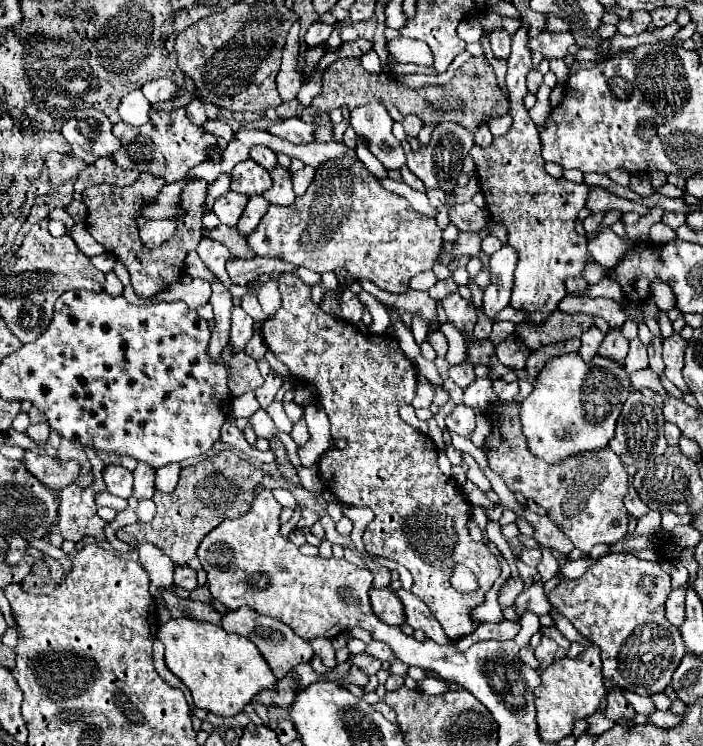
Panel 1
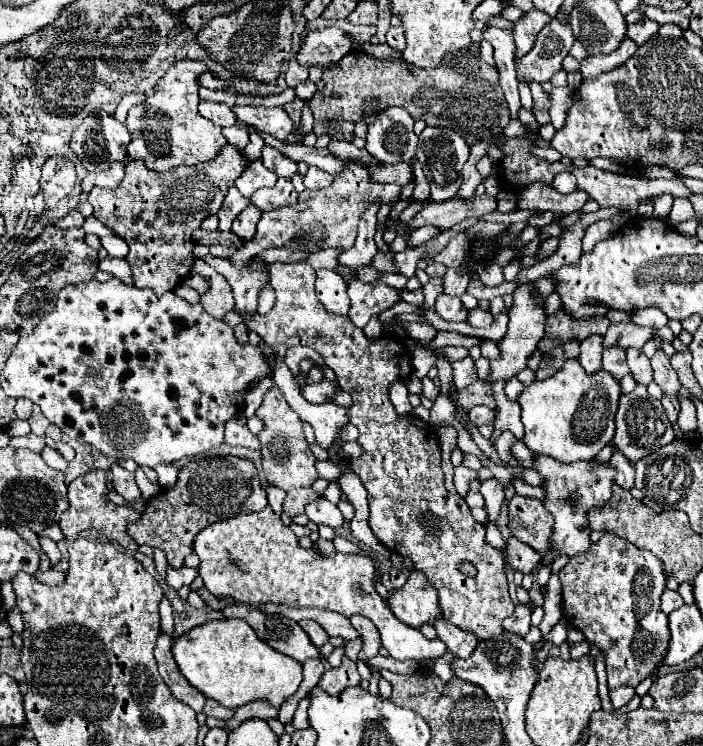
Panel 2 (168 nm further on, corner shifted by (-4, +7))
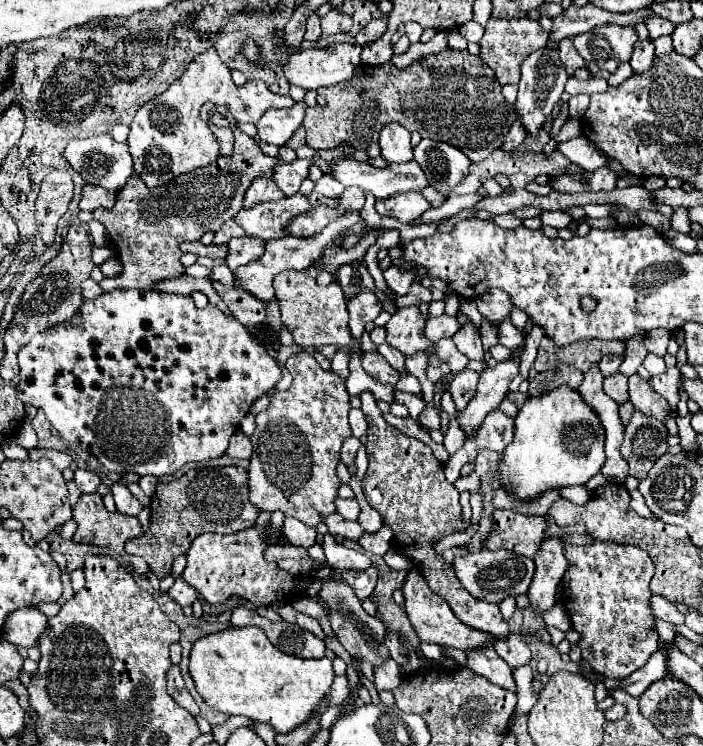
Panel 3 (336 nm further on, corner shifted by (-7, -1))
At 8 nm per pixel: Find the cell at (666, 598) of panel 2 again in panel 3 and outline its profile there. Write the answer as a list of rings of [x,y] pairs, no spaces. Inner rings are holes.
[[[651,596],[649,606],[651,606],[653,616],[659,618],[659,620],[671,622],[675,626],[679,626],[679,624],[685,622],[685,616],[677,610],[677,606],[671,604],[671,602],[667,602],[667,598],[663,598],[663,596]]]

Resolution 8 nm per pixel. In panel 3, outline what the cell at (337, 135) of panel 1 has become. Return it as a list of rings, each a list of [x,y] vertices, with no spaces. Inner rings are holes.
[[[311,159],[295,160],[295,162],[289,162],[289,164],[287,164],[287,162],[281,162],[281,160],[279,160],[279,166],[275,166],[275,174],[273,174],[275,184],[277,184],[287,196],[297,194],[301,182],[307,178],[311,161]]]

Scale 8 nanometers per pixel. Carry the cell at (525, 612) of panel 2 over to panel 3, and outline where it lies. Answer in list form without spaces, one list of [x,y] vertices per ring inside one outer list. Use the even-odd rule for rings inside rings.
[[[509,634],[507,642],[499,642],[499,646],[495,646],[495,652],[513,670],[531,662],[531,650],[529,650],[529,646],[525,642],[525,636],[521,636],[521,634]]]

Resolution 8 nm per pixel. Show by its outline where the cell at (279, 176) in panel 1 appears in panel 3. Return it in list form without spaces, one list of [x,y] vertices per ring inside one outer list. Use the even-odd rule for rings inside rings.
[[[295,194],[279,202],[263,202],[259,206],[251,206],[249,210],[241,210],[235,216],[235,222],[247,236],[269,242],[275,238],[285,238],[285,228],[289,222],[305,212],[311,212],[311,204],[303,194]]]

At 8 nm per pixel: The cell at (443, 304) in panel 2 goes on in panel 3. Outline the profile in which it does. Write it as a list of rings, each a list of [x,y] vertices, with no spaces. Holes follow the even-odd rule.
[[[439,316],[439,318],[427,318],[425,322],[425,336],[435,344],[439,342],[441,338],[451,338],[455,332],[459,330],[459,324],[457,324],[457,316]]]

